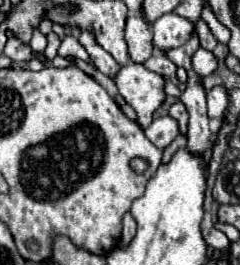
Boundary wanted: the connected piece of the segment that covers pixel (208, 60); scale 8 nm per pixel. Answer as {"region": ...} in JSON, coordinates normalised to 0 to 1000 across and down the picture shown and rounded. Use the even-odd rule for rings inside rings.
{"region":[[[842,177],[800,208],[800,260],[817,260],[817,275],[833,283],[875,283],[900,260],[900,245],[908,245],[900,215]]]}

